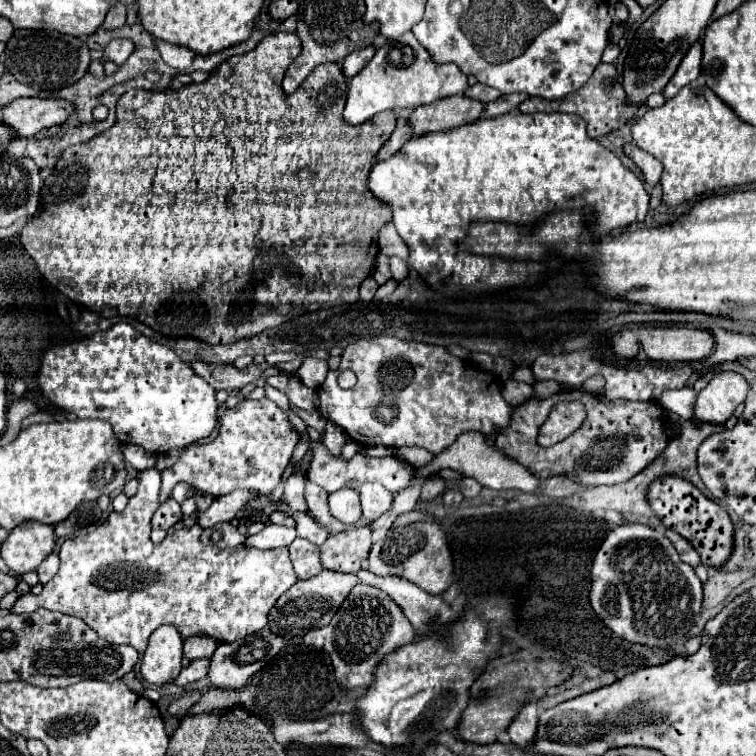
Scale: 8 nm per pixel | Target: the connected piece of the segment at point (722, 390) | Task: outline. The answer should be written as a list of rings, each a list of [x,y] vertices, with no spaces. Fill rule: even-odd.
[[[736,372],[716,374],[696,398],[696,418],[710,424],[726,422],[734,408],[746,400],[748,382]]]

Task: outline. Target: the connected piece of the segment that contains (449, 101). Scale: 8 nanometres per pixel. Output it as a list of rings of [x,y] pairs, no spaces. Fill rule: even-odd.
[[[454,94],[442,100],[436,100],[434,104],[418,106],[416,110],[412,110],[410,126],[416,136],[426,132],[450,130],[450,128],[478,120],[482,112],[484,112],[482,102],[472,100],[464,94]]]

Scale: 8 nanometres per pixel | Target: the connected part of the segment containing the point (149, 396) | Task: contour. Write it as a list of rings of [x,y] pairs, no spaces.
[[[118,322],[114,324],[110,330],[106,332],[96,332],[92,336],[86,336],[78,342],[72,342],[72,344],[64,344],[64,346],[52,346],[44,352],[42,356],[42,364],[40,364],[40,374],[38,374],[38,386],[42,390],[42,394],[52,402],[56,404],[58,408],[66,410],[66,412],[72,412],[76,414],[78,418],[100,418],[100,420],[106,420],[112,424],[114,428],[114,434],[118,436],[118,440],[122,444],[136,444],[136,446],[142,446],[146,452],[152,452],[152,454],[164,454],[168,450],[174,450],[174,448],[186,448],[188,444],[194,444],[202,438],[208,438],[218,422],[218,416],[216,416],[216,410],[218,410],[218,402],[216,402],[216,390],[210,388],[210,384],[206,380],[202,380],[200,376],[194,374],[194,370],[188,366],[188,362],[184,362],[174,350],[170,350],[168,346],[140,334],[136,328],[132,328],[128,322]]]

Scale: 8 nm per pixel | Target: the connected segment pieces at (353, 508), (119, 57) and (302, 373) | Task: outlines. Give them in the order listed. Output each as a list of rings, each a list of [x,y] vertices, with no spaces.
[[[340,488],[328,496],[330,504],[330,514],[344,522],[344,524],[354,524],[360,520],[360,500],[356,498],[358,492],[352,488]]]
[[[112,40],[102,52],[102,62],[110,60],[116,66],[120,66],[126,62],[126,58],[132,54],[132,50],[134,50],[134,44],[130,40]]]
[[[306,358],[302,362],[302,366],[296,370],[298,378],[308,386],[308,388],[318,388],[322,384],[322,380],[326,380],[328,374],[328,364],[324,360],[316,360],[316,358]]]

